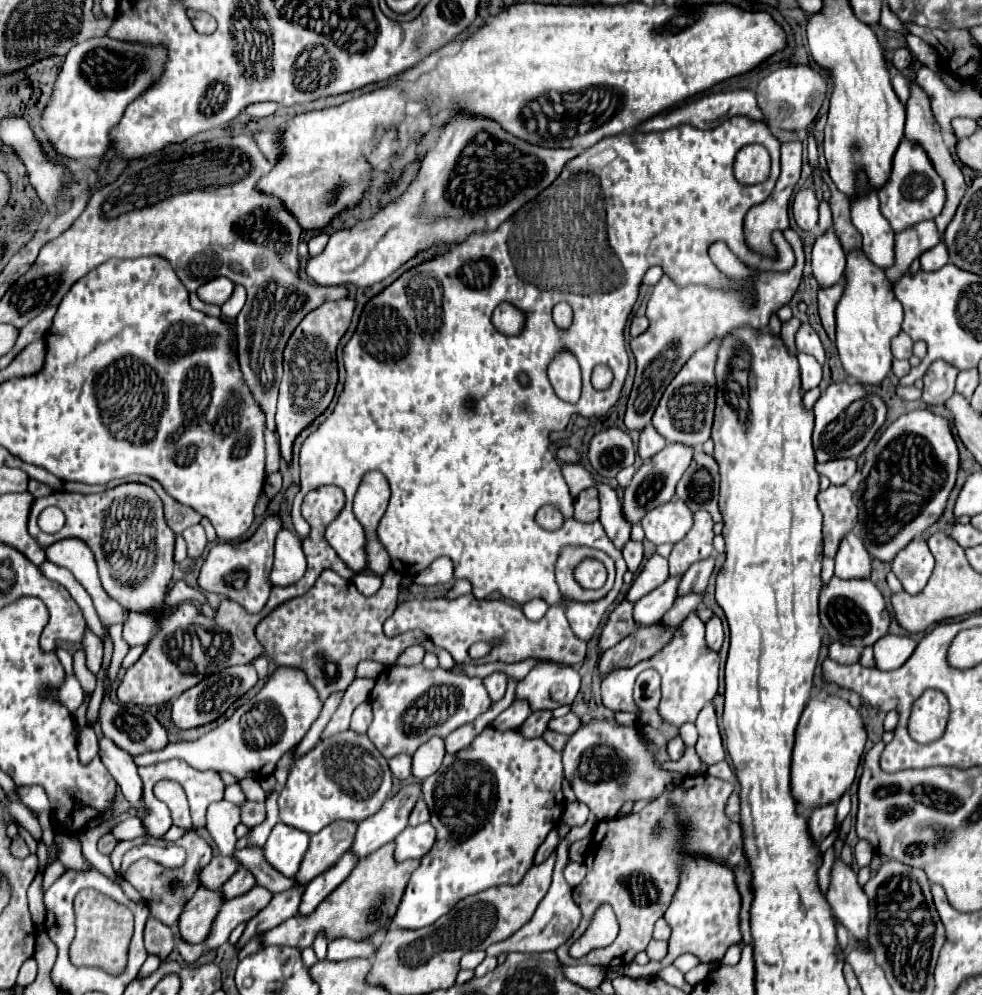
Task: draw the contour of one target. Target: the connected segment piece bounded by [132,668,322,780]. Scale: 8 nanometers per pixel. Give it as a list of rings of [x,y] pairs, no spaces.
[[[278,668],[266,682],[266,686],[248,702],[242,704],[232,716],[230,720],[226,720],[222,726],[214,728],[212,732],[208,732],[206,736],[202,736],[196,742],[176,742],[176,744],[168,744],[164,750],[158,752],[146,752],[142,756],[132,756],[136,766],[148,766],[152,762],[164,762],[164,760],[172,760],[172,758],[182,758],[186,760],[190,766],[198,768],[198,770],[216,770],[216,772],[230,772],[236,778],[256,778],[256,780],[264,780],[266,776],[270,776],[276,768],[276,762],[288,752],[292,750],[310,730],[310,726],[316,722],[316,718],[320,716],[322,704],[320,698],[316,696],[316,690],[308,684],[308,680],[304,680],[304,672],[296,672],[294,668]]]

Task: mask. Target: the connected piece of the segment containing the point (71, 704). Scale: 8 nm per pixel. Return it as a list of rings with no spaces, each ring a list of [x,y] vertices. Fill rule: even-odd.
[[[66,676],[64,686],[56,692],[48,692],[46,696],[56,696],[60,702],[66,704],[66,708],[70,712],[76,712],[80,708],[80,704],[84,702],[84,690],[82,690],[80,682],[74,676]]]

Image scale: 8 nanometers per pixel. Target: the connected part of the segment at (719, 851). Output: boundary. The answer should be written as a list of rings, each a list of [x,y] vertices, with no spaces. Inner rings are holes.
[[[710,774],[688,776],[682,780],[680,788],[660,796],[660,800],[650,802],[638,814],[626,814],[622,818],[602,820],[596,826],[590,848],[586,852],[586,878],[580,884],[580,896],[576,904],[580,906],[584,916],[592,916],[592,908],[600,904],[600,900],[608,900],[612,908],[616,908],[616,916],[620,916],[620,924],[624,924],[624,932],[620,932],[620,940],[610,944],[608,948],[598,948],[586,954],[584,958],[572,958],[568,948],[577,940],[590,923],[582,921],[573,935],[562,946],[556,948],[556,956],[562,964],[592,964],[602,968],[618,968],[626,966],[634,960],[634,956],[646,950],[652,940],[654,922],[666,912],[672,892],[676,892],[680,868],[683,865],[683,854],[696,852],[704,856],[716,856],[718,860],[728,860],[728,864],[736,872],[738,890],[742,892],[742,916],[740,930],[742,942],[750,944],[750,906],[752,906],[752,890],[750,890],[750,862],[744,854],[744,838],[742,826],[734,824],[726,816],[728,796],[734,792],[732,782],[718,780]]]

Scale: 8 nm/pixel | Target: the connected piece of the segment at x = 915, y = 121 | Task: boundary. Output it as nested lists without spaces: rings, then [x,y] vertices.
[[[886,54],[886,62],[888,62],[890,76],[902,74],[902,76],[906,76],[906,78],[912,82],[912,84],[910,84],[910,98],[908,98],[908,102],[906,102],[906,138],[908,138],[908,140],[916,140],[918,144],[924,146],[924,150],[928,152],[928,156],[930,156],[934,168],[940,172],[940,176],[942,176],[944,182],[946,182],[948,200],[946,200],[944,212],[936,218],[936,224],[938,224],[938,228],[940,228],[940,234],[944,234],[944,228],[950,224],[950,220],[952,220],[952,216],[954,216],[954,212],[956,212],[956,208],[958,208],[958,204],[960,204],[960,200],[962,200],[962,196],[964,196],[966,184],[964,184],[962,170],[956,166],[956,162],[954,162],[954,158],[952,158],[948,146],[944,144],[942,130],[940,130],[940,126],[938,126],[938,122],[936,122],[936,118],[934,118],[934,114],[932,114],[932,108],[930,108],[930,98],[928,98],[928,94],[918,86],[918,82],[916,82],[916,72],[914,72],[912,68],[904,68],[904,70],[894,68],[888,54]]]

